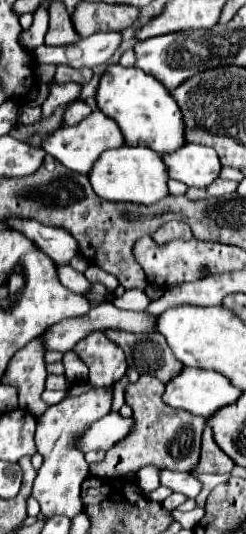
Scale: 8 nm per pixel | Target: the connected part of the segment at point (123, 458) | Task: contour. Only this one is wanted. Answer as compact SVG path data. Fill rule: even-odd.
M140 376L136 384L128 384L124 398L126 404L132 408L134 430L118 442L118 446L110 448L102 462L90 464L90 474L100 478L116 478L118 474L138 472L142 466L154 464L158 468L190 472L200 458L200 436L204 430L206 420L202 416L194 416L184 410L170 408L162 402L164 384L154 376Z

